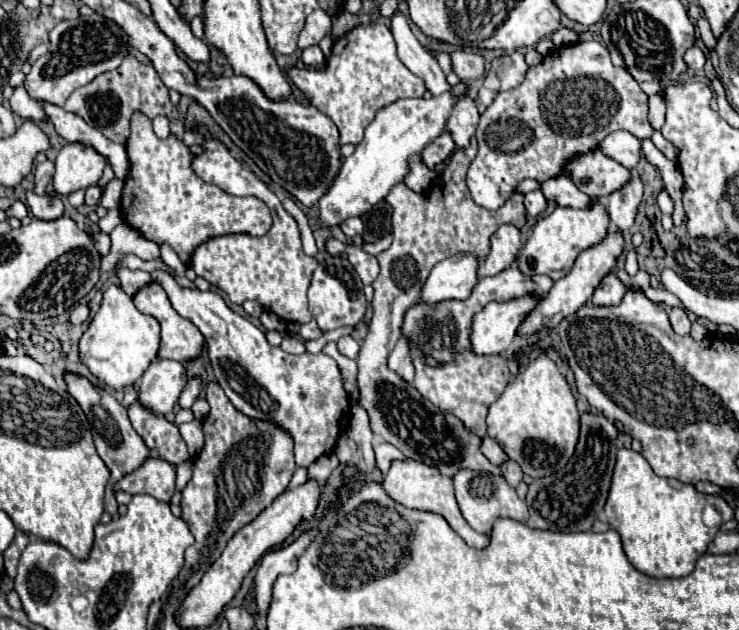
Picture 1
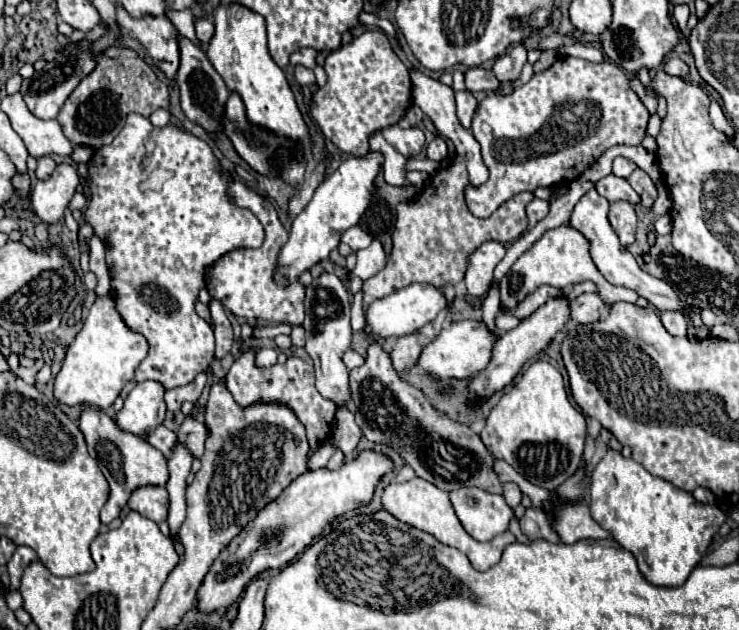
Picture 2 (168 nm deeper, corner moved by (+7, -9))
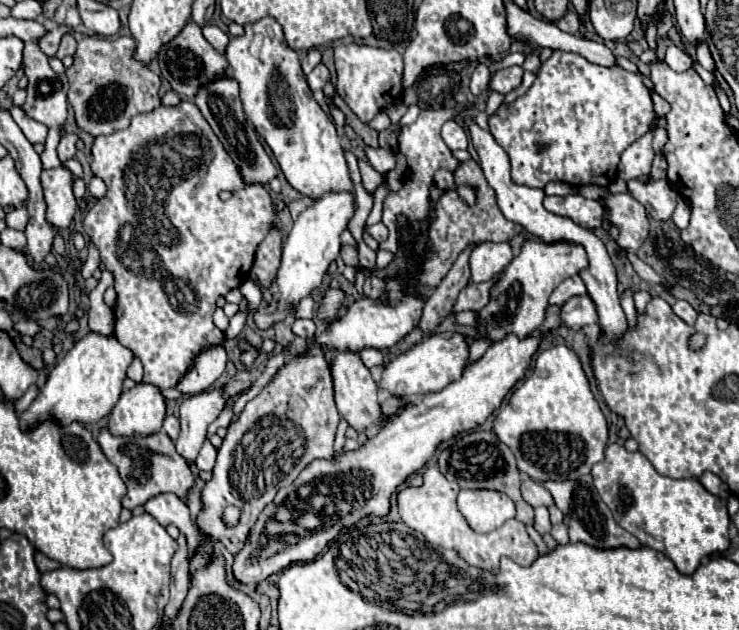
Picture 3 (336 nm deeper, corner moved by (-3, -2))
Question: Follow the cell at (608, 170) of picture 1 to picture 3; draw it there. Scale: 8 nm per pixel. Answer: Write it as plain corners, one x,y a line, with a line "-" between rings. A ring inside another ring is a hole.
628,180
628,190
646,208
646,212
654,220
672,218
678,192
674,190
674,186
670,186
668,180
656,180
656,182
648,182
648,184
644,184
640,180

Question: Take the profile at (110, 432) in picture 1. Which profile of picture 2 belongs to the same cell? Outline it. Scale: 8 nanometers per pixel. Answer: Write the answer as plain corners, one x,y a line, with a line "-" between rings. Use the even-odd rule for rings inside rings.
84,409
80,411
78,419
80,431
84,433
84,439
88,443
88,453
92,459
96,459
100,471
104,473
108,485
110,485
110,495
106,505
100,511
100,519
104,525
108,525
112,519
120,515
120,509
126,505
130,493
142,485
166,485
168,481
168,467
166,467
166,457
148,445
144,439
124,433
112,417
108,417
102,409

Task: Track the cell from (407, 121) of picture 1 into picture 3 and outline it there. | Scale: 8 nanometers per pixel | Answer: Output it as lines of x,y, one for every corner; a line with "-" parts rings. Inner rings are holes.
340,192
340,194
322,196
320,200
314,202
310,210
302,212
296,218
286,242
282,244
282,260
274,280
276,290
272,292
272,302
266,304
264,308
254,310
254,324
258,330
268,330
274,324
282,322
290,314
290,310
300,304
302,298
310,296
312,290
316,290
322,284
322,278
330,262
338,258
340,234
344,228
348,228
354,210
356,210
354,196
348,192

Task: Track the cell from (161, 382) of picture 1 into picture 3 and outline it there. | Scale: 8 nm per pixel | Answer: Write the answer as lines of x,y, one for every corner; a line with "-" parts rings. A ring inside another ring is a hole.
136,384
124,392
110,412
108,430
114,436
148,436
162,428
166,404
160,388
152,384

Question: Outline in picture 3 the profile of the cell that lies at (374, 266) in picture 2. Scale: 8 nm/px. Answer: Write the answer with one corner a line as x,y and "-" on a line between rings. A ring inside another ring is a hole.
456,104
454,108
440,108
432,110
425,107
420,110
420,116
414,124
402,126
398,132
398,146
396,146
396,166
386,172
386,188
390,194
384,198
382,208
382,222
388,226
390,236
386,242
380,244
380,248
396,252
398,248
398,214
404,214
410,220
426,220
430,216
430,186
434,184
436,170
444,168
454,174
454,170
462,164
452,156
452,150
444,144
440,136
440,128
446,120
454,120
462,114
462,110
470,108
472,104

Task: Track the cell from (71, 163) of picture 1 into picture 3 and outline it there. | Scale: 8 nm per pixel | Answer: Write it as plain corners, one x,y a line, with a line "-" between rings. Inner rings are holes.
64,166
44,170
40,176
46,202
46,220
54,228
68,228
74,212
78,210
78,202
72,194
72,180
72,172
68,172

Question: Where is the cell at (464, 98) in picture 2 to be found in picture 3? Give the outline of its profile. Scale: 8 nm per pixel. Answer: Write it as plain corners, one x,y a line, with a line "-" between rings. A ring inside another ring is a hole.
478,62
476,70
472,74
472,82
470,82
472,94
478,96
480,92
484,92
488,88
488,84
490,84
490,76
492,76
492,70
490,70
488,62

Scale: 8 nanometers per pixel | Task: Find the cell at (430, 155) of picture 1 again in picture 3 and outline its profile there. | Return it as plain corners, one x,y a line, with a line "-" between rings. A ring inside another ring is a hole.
446,122
442,126
442,138
450,150
466,150
468,148
468,132
458,122

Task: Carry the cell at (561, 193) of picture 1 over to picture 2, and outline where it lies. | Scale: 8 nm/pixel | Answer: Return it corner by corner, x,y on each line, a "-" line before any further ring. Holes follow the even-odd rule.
590,189
590,193
586,193
586,195
574,205
572,217
568,219
568,223
570,223
574,229
578,229
580,233
584,233
586,239
592,243
590,255
592,255
592,259
594,259
598,271
604,275
604,279
606,279
608,283
612,283
612,285
622,285
622,287
634,289
640,297
646,297
658,311
678,311
678,313
684,313
684,317
686,317
688,323
692,321
692,317
694,317
696,313
700,315
700,313
702,313
700,307
696,307
696,305
692,305
692,303
688,303
688,301
684,301
684,299
680,299
680,297
676,295
676,291
674,291
664,279
652,277
652,275
648,275
646,271
642,271
642,269
638,267
636,259
634,259
628,251
622,249
622,245
620,245
616,233
612,231
612,227
610,227
610,223
608,223
606,209
608,209
606,199
600,197
600,195
596,193
596,189

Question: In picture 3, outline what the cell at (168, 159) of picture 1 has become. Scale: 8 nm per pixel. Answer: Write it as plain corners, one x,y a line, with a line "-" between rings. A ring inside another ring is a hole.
182,100
178,106
164,106
164,104
160,104
160,106
158,106
156,110
152,110
152,112
138,114
138,116
132,118
132,122
130,122
128,128
118,130
118,132
110,134
110,136
98,136
98,138
94,140
94,146
92,146
92,172
94,172
96,176
100,176
100,178
106,182
108,194
106,194
104,198
100,198
100,200
88,210
88,214
86,214
86,218
84,218
84,232
86,232
88,240
90,240
90,244
98,248
102,266
104,266
108,272
112,272
112,276
114,276
114,288
116,288
116,294
118,294
118,300
116,300
116,306
114,306
114,320
116,320
116,324
114,324
114,334
116,334
118,342
122,342
122,346
130,348
130,350
142,360
142,366
144,366
144,380
142,380
142,382
144,382
144,384
154,384
154,386
158,386
160,390
164,390
164,388
174,388
174,386
178,384
178,380
180,380
180,378
186,374
186,370
190,368
190,364
192,364
192,360
194,360
196,354
200,354
204,348
212,346
212,344
222,344
222,342
224,342
224,332
222,332
220,328
216,328
214,322
212,322
212,314
214,314
214,310
216,310
216,300
218,300
222,294
230,292
232,288
238,288
238,286
246,280
246,276
248,276
248,272
250,272
250,268
252,268
252,264
254,264
256,248
258,248
258,244
266,238
266,234
270,232
270,224
272,224
272,220
274,220
274,208
272,208
272,200
270,200
268,190
262,188
262,186
258,186
258,188
256,188
256,186
244,188
244,186
242,186
242,180
238,178
236,166
234,166
232,158
226,154
226,150
224,150
224,170
206,170
218,150
222,150
220,140
218,140
216,134
210,130
210,126
208,126
208,122
206,122
200,113
198,106
196,106
194,102
188,102
188,100
-
158,146
160,146
162,154
166,156
164,160
168,162
168,166
174,166
174,154
176,154
176,158
182,158
182,160
186,158
186,160
190,160
190,166
192,166
192,168
190,168
190,172
188,172
188,182
186,182
186,186
184,186
184,174
178,174
176,170
158,170
-
218,182
234,182
234,186
218,186
-
226,190
232,192
232,198
222,200
222,198
220,198
220,192
226,192
-
130,228
138,230
138,232
134,232
134,234
140,234
140,236
136,236
136,246
132,244
132,238
134,238
134,236
130,234
-
146,244
150,244
150,248
152,248
152,250
156,252
156,256
160,258
158,268
146,268

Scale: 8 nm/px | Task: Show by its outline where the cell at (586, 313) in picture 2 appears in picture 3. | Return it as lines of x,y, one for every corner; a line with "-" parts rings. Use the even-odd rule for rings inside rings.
576,296
570,298
562,308
560,308
560,318
564,322
564,326
568,326
570,330
580,330
586,324
596,324
598,322
598,314
596,314
596,306
590,300
590,296

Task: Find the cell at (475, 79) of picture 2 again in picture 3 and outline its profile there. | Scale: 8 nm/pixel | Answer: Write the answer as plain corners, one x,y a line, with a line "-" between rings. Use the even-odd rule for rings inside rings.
510,66
510,68
504,68
504,70
496,70
490,86
492,86
492,90
496,90
500,94
508,94
514,88
520,86
522,74
524,74
524,70
520,66

